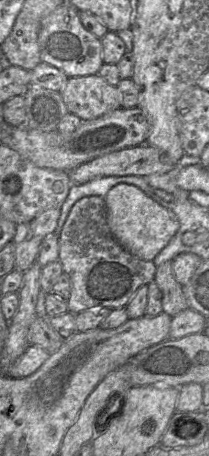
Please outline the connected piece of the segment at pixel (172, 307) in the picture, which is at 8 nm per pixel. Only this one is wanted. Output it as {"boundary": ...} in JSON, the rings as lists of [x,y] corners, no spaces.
{"boundary":[[[167,261],[157,267],[154,280],[162,294],[162,309],[164,313],[174,317],[189,308],[183,287],[174,276],[172,261]]]}

